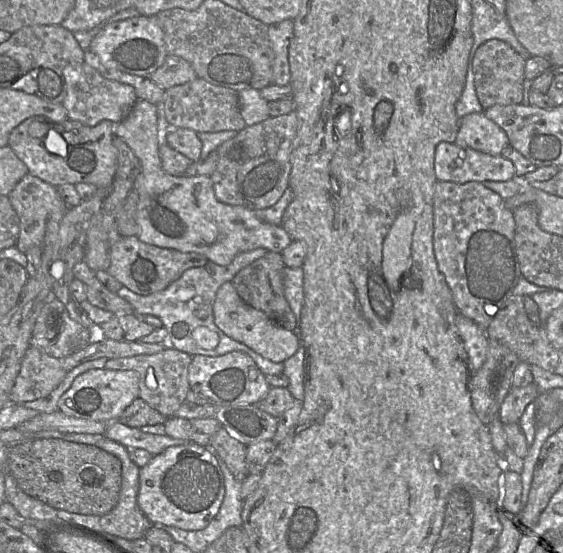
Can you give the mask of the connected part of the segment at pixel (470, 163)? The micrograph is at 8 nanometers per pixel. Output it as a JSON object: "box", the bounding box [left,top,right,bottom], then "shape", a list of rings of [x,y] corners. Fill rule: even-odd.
{"box":[435,142,516,184],"shape":[[[440,142],[435,150],[435,176],[438,181],[465,184],[470,181],[508,181],[516,176],[513,163],[501,154],[492,156],[472,148],[461,147],[455,142]]]}

